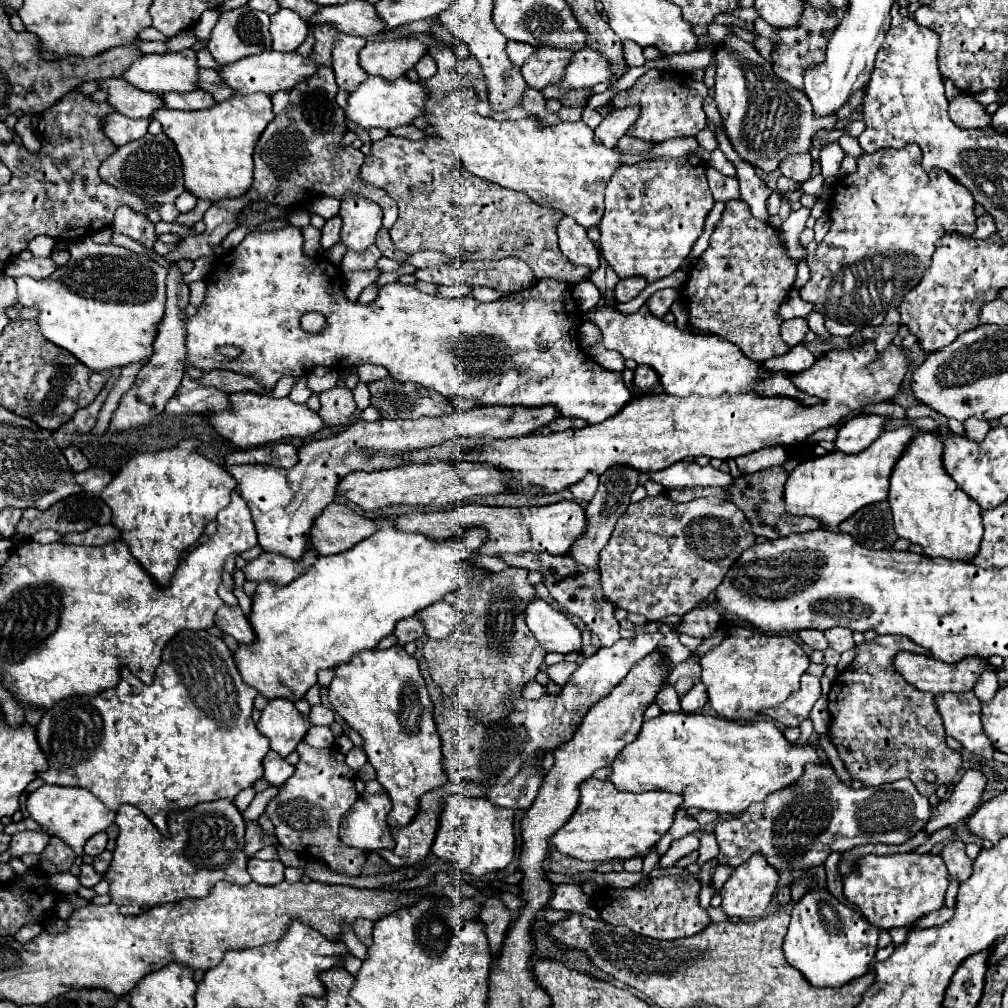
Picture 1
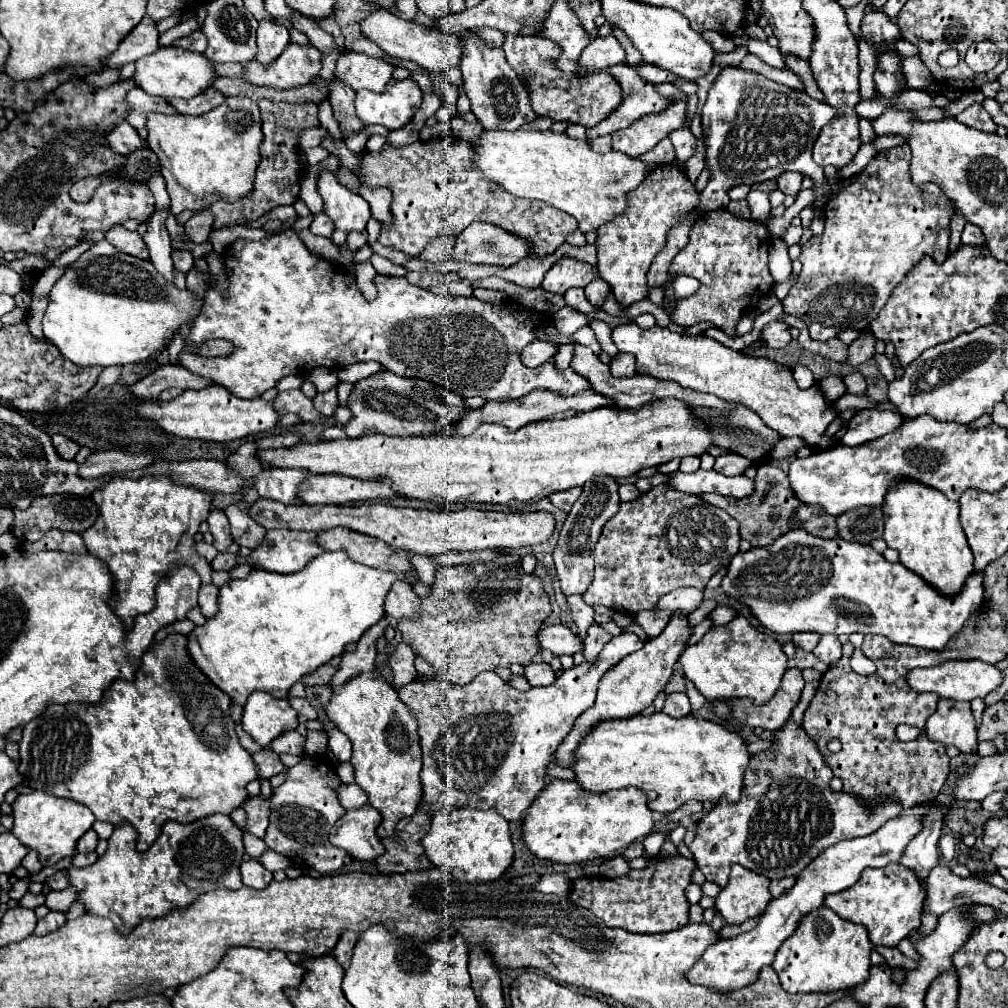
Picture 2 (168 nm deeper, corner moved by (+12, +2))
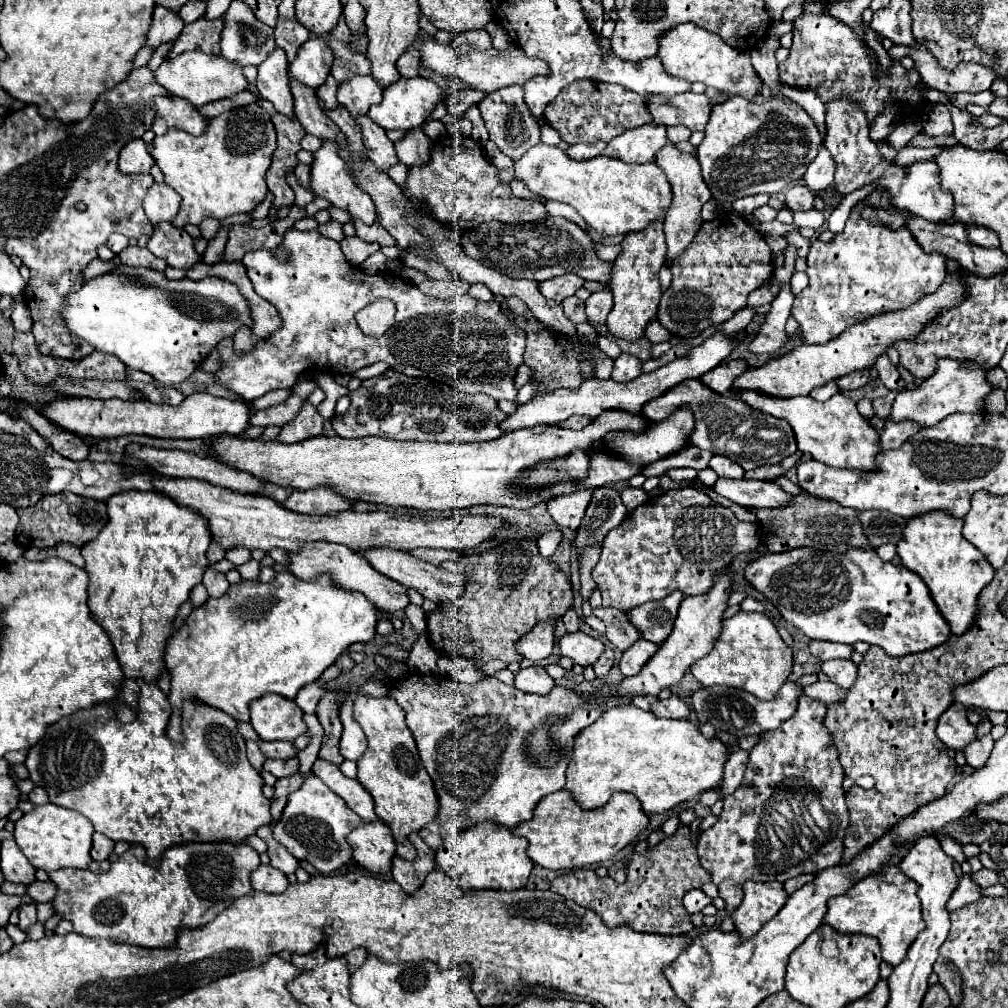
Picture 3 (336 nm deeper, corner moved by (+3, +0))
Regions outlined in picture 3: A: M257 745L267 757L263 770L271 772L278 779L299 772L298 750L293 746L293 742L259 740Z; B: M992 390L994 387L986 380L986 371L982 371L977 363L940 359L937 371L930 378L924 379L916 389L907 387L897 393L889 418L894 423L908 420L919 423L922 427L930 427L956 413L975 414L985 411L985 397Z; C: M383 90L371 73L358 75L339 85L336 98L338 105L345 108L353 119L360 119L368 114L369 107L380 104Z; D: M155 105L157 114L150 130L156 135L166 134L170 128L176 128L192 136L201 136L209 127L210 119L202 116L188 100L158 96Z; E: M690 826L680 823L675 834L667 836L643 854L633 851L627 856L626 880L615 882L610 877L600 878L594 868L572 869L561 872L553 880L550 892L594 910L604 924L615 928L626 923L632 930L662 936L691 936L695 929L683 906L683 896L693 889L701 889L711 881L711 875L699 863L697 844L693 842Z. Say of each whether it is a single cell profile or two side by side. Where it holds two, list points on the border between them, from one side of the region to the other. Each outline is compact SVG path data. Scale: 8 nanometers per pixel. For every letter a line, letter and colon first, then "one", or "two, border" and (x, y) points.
A: two, border (296, 757), (281, 758), (267, 759)
B: one
C: one
D: one
E: one

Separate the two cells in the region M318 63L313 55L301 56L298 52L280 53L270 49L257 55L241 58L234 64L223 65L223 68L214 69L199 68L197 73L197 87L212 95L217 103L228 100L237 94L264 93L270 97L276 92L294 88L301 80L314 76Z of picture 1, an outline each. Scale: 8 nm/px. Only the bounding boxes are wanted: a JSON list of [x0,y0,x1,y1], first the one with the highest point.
[[219,49,317,97],[197,68,236,103]]

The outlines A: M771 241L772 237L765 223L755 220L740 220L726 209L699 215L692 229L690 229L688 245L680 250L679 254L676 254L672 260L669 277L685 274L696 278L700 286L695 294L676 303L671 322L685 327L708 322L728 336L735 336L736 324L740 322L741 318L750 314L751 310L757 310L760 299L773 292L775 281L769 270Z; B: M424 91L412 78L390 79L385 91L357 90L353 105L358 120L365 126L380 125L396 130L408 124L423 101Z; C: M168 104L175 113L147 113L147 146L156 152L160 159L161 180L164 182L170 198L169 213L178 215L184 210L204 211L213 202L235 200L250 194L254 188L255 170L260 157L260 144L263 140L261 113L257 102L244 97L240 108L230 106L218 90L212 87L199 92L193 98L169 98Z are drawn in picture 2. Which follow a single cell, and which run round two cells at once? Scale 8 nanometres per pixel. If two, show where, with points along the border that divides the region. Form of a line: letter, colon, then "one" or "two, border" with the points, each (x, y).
A: one
B: one
C: two, border (224, 102), (198, 115), (175, 113)

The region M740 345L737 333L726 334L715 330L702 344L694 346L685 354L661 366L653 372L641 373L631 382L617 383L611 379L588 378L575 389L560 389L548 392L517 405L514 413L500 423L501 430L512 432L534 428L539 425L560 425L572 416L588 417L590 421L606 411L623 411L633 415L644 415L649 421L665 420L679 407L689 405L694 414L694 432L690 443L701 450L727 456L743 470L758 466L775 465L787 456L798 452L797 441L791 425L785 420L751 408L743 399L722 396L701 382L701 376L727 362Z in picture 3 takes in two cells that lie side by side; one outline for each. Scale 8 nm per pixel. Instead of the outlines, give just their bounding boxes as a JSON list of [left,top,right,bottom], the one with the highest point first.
[[500,330,739,432],[642,379,798,470]]

